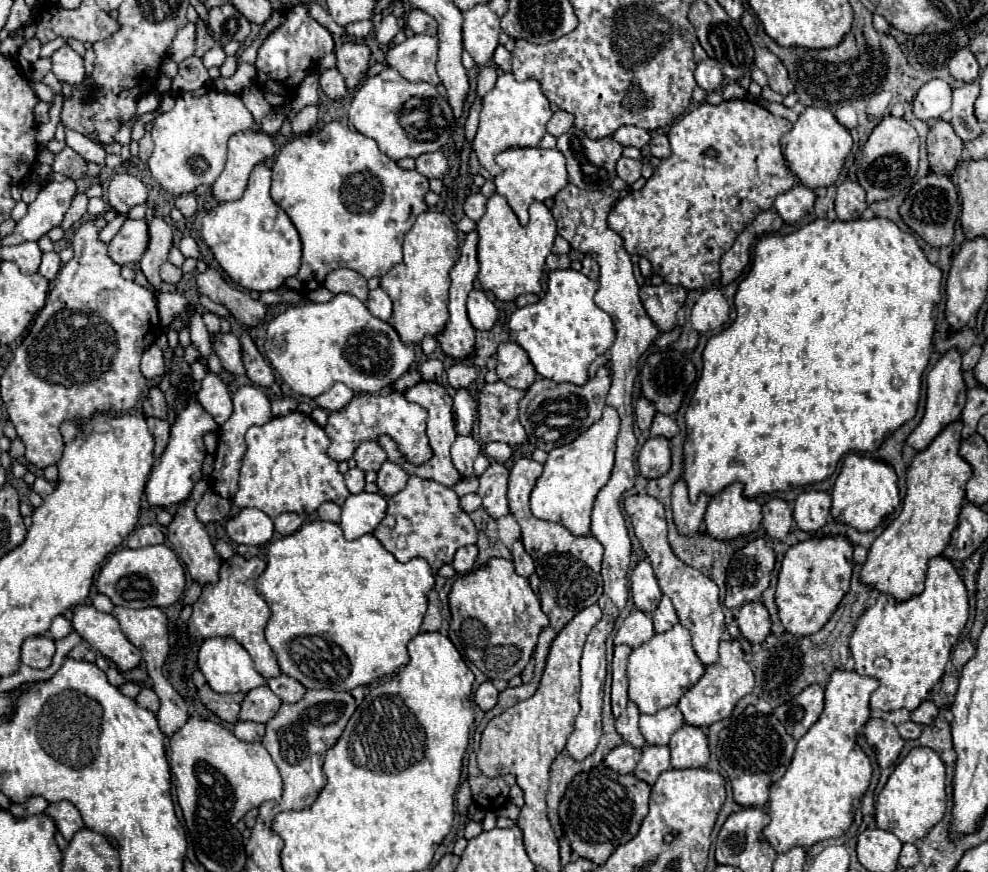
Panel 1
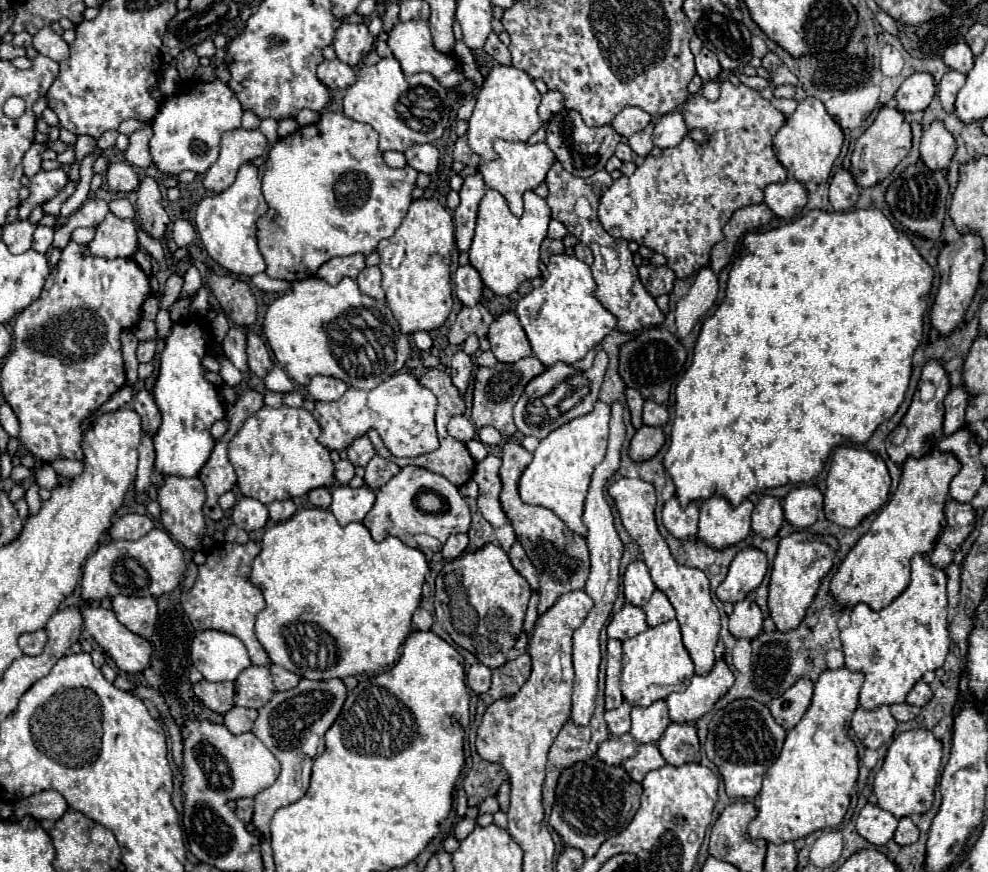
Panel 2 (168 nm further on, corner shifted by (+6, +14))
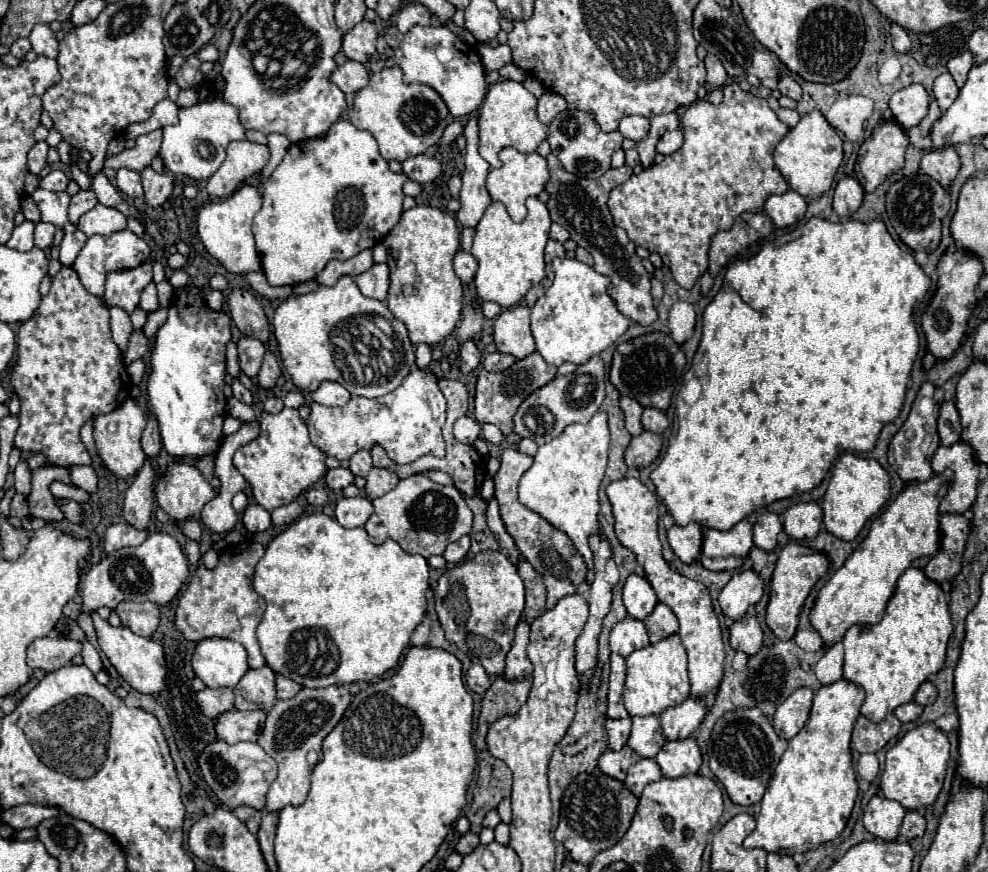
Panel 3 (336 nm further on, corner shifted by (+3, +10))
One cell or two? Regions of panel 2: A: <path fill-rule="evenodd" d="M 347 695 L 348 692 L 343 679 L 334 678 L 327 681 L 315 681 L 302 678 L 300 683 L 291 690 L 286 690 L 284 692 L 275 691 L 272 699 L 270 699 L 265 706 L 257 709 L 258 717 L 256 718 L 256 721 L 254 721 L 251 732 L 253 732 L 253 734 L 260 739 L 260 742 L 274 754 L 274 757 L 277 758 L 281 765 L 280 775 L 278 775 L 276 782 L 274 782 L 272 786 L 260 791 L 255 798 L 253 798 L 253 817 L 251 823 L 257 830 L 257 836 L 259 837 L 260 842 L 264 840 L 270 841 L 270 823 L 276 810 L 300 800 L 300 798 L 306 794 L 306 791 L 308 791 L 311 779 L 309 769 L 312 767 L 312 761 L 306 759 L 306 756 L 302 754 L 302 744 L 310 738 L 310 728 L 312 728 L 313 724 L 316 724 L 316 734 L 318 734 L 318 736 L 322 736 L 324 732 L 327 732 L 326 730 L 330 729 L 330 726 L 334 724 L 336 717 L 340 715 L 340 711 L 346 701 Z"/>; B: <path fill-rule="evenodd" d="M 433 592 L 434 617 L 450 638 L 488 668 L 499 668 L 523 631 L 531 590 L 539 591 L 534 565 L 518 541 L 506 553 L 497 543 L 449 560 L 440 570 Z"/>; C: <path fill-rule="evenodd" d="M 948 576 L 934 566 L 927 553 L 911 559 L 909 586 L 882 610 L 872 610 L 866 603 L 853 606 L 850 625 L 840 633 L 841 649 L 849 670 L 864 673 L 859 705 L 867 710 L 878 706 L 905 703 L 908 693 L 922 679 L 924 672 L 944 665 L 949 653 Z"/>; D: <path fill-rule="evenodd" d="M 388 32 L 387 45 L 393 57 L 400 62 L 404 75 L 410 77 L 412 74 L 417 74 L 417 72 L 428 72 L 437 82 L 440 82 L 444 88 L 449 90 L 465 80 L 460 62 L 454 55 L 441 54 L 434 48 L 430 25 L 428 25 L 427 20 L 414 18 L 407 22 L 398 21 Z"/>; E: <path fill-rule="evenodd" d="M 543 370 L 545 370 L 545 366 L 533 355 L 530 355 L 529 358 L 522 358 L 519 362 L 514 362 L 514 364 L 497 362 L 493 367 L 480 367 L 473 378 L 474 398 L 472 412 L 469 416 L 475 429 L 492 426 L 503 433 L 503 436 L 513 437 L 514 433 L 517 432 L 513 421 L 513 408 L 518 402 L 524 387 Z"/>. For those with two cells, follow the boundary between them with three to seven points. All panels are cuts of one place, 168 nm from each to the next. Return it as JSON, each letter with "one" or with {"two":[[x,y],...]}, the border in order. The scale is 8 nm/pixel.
{"A":"one","B":{"two":[[507,552],[511,565],[526,580],[531,589]]},"C":"one","D":"one","E":"one"}

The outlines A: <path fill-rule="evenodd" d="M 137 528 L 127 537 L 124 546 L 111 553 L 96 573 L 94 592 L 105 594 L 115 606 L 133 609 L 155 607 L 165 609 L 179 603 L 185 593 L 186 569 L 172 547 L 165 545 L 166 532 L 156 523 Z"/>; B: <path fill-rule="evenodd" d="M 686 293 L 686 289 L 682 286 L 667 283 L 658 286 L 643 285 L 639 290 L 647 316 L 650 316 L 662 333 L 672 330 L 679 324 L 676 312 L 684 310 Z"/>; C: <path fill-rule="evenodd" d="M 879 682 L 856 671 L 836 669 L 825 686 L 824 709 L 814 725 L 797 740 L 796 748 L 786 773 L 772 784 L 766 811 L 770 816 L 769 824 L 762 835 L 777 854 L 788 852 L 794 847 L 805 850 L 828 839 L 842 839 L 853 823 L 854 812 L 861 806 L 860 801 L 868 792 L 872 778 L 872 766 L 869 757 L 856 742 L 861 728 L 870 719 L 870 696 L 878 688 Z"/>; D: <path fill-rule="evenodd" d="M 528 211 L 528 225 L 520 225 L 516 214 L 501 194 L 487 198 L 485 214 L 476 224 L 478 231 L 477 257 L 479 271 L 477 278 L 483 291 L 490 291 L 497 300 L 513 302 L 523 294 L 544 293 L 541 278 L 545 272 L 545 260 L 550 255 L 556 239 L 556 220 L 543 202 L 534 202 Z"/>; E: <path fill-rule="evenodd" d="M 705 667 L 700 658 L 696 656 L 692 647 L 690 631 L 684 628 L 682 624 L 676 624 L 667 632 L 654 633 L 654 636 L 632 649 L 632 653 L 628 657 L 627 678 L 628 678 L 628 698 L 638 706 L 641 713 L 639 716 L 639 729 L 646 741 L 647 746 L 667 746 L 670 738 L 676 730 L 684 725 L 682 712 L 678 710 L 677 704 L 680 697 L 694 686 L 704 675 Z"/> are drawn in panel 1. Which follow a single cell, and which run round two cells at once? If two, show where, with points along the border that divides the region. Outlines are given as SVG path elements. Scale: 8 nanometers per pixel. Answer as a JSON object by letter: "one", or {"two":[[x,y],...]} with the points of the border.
{"A":{"two":[[164,543],[138,548],[124,546]]},"B":"one","C":"one","D":"one","E":{"two":[[676,705],[662,707],[650,714],[641,714]]}}

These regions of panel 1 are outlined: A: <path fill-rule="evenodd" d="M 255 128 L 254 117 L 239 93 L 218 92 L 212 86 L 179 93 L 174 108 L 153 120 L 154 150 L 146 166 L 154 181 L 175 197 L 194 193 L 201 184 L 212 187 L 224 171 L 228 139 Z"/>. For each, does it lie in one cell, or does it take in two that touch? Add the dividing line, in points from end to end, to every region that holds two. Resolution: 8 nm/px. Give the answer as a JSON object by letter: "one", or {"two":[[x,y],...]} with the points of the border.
{"A":"one"}

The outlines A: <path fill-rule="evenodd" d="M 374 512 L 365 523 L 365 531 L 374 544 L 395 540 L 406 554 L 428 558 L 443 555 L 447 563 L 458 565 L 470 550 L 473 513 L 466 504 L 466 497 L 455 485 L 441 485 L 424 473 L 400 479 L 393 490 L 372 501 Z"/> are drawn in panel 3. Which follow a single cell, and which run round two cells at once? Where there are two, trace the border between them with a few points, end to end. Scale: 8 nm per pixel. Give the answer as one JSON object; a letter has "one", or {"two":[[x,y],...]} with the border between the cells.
{"A":{"two":[[468,535],[463,535],[451,541],[444,548],[442,554]]}}

